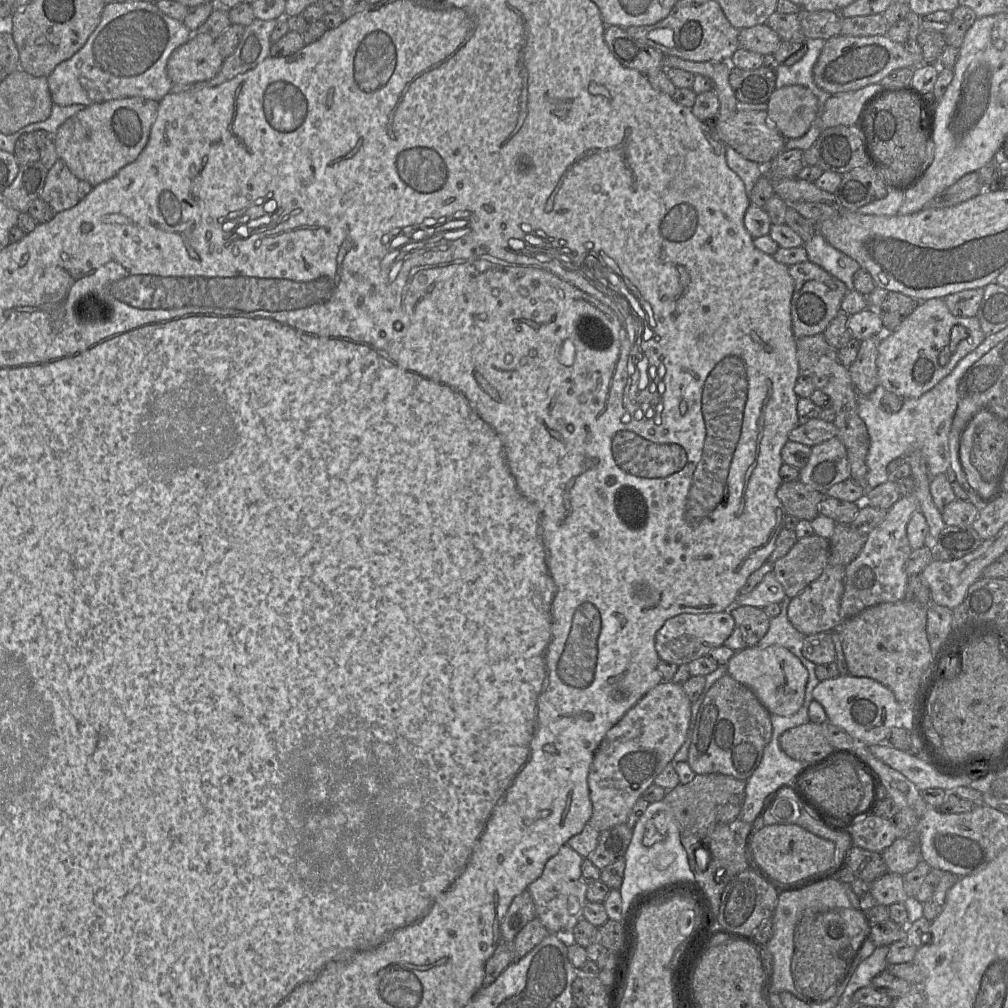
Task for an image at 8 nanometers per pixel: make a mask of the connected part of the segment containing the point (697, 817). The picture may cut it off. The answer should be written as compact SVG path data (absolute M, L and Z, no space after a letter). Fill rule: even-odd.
M719 773L696 774L691 782L666 791L662 801L673 809L681 836L707 835L716 825L724 825L738 817L745 798L745 786L746 780Z

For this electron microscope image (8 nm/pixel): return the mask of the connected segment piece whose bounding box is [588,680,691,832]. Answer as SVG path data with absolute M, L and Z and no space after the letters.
M662 681L634 705L606 734L588 775L593 812L588 822L599 832L626 823L636 801L654 783L685 742L691 701L681 685Z

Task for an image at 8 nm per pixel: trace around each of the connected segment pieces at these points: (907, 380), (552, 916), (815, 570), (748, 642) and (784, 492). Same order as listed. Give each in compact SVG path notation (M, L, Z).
M943 298L920 301L894 331L881 335L876 361L879 385L904 399L919 397L947 376L985 338L976 316L954 316Z
M565 844L557 854L547 861L541 876L529 884L527 888L535 905L536 916L549 933L571 932L577 922L583 919L583 910L588 902L586 897L588 884L583 879L581 872L583 860L584 858L580 854Z
M814 534L798 539L786 555L774 561L772 572L782 585L785 596L795 597L812 581L819 578L828 565L829 554L829 540Z
M746 605L731 607L729 612L735 624L733 632L724 641L723 646L734 652L757 645L769 629L770 618L762 608Z
M799 479L782 482L776 495L787 515L808 521L819 515L819 503L826 497L825 493L814 490Z

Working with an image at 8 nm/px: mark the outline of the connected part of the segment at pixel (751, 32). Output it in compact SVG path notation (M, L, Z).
M766 24L755 25L739 30L739 46L761 55L773 55L782 40L779 35Z

